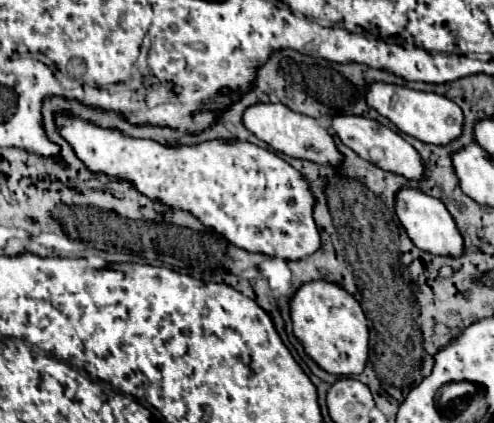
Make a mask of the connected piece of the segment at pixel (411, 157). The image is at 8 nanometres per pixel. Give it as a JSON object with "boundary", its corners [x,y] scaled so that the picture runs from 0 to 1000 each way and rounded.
{"boundary":[[[670,274],[670,303],[674,303],[674,317],[686,322],[686,331],[735,378],[775,402],[812,411],[824,426],[848,426],[856,416],[856,388],[852,388],[848,359],[828,336],[820,336],[804,312],[787,307],[783,298],[759,284],[735,279],[735,274]]]}

